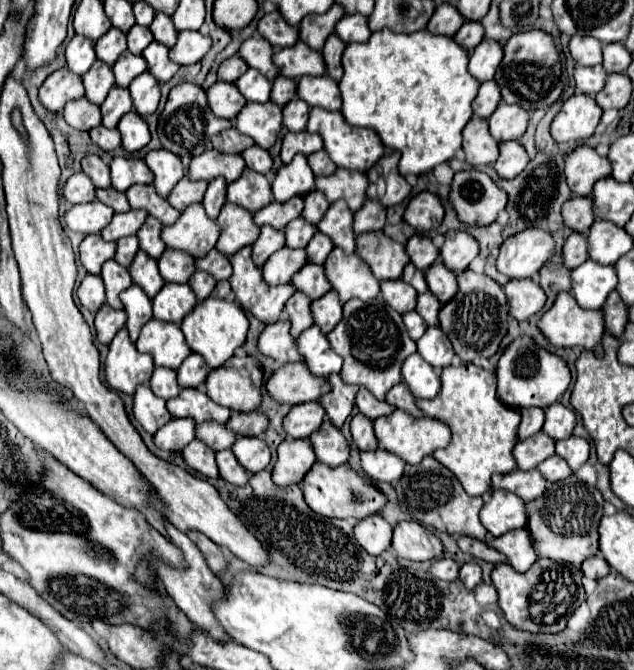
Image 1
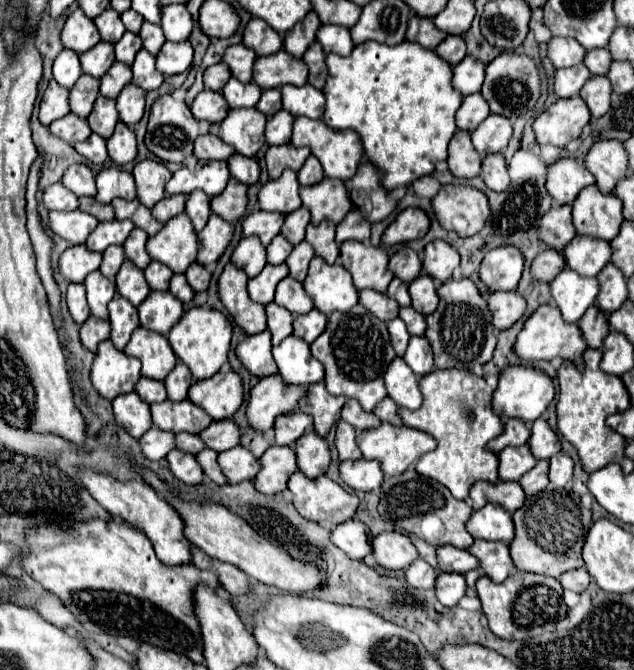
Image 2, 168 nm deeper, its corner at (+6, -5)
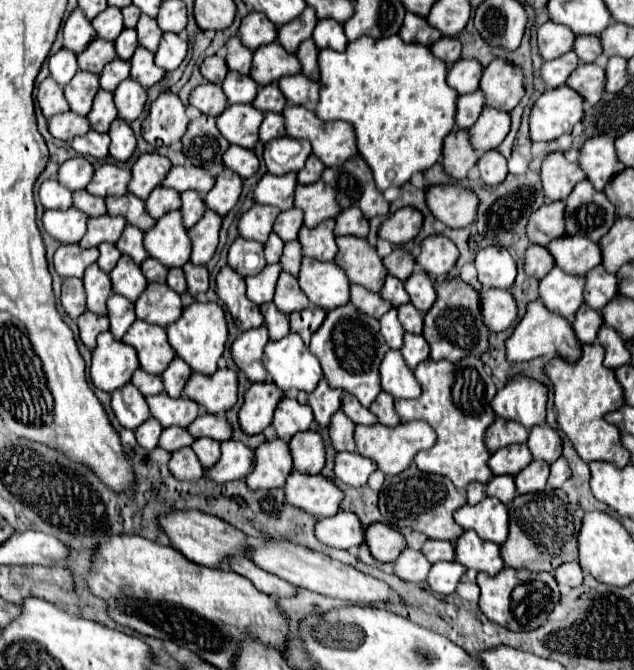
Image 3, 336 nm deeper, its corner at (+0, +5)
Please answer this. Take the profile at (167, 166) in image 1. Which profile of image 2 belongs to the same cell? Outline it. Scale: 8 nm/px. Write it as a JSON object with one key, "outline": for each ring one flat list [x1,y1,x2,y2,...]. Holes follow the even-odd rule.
{"outline":[[142,160,132,170,138,190,138,200,152,208,158,200,166,196,166,182,170,180,172,172,158,160]]}

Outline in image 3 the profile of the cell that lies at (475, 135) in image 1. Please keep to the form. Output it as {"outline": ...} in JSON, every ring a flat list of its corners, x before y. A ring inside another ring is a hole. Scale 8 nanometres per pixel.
{"outline":[[452,130,444,138,442,148,442,168,456,180,466,178,468,170,476,164,478,152,472,148,466,130]]}

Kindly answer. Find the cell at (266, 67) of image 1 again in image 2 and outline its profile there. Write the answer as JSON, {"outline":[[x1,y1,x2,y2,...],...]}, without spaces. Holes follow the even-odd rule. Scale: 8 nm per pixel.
{"outline":[[244,44,230,46,224,54,224,62,230,66,234,78,238,78,244,84,252,82,252,68,256,62,256,52,252,52,252,48,246,48]]}

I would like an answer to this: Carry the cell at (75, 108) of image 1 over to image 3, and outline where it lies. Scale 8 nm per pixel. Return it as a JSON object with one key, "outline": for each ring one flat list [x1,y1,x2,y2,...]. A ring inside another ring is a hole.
{"outline":[[64,112,64,114,56,114,54,118,50,118,48,130,54,138,70,142,76,136,86,134,90,130,90,124,88,124,86,116,78,116,74,112]]}

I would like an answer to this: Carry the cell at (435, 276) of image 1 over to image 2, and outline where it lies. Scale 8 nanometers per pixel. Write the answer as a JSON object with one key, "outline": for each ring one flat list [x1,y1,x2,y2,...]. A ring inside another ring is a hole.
{"outline":[[422,274,414,282,410,282,408,286,410,286,410,294,412,294,412,308,424,316,432,314,438,306,438,300,440,300,434,280,428,274]]}

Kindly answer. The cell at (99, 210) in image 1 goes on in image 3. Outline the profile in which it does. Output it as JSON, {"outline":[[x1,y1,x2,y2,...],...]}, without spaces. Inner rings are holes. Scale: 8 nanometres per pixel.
{"outline":[[76,208,70,210,46,210,42,216,44,230,60,244,76,244,86,234,88,216]]}

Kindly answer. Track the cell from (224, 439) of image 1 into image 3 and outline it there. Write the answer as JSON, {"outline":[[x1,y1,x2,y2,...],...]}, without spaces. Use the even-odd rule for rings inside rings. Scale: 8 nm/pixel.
{"outline":[[170,426,170,428,164,428,162,434,160,434,160,440,158,440,158,446,168,450,168,452,176,452,184,446,190,446,194,442,194,438,190,436,190,432,186,428,178,428,178,426]]}

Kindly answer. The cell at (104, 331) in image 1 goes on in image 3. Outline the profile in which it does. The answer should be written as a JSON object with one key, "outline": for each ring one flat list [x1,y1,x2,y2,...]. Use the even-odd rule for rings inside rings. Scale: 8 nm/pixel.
{"outline":[[84,312,80,318,78,318,78,330,80,330,80,342,88,348,88,350,94,350,96,346,96,336,100,332,106,332,110,328,110,322,106,316,96,316,96,314,90,314,90,312]]}

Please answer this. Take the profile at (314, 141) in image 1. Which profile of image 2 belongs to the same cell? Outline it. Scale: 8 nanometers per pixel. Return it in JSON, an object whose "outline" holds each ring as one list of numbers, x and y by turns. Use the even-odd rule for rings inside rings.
{"outline":[[292,144,270,146,266,152,266,164,268,164,270,178,278,178,284,172,284,168,300,170,308,156,310,156,310,148,296,148]]}

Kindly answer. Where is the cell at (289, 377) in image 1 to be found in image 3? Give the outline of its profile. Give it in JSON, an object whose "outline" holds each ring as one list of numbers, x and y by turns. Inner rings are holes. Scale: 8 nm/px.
{"outline":[[274,382,252,384,250,390,244,394,244,404,238,412,240,430,248,436,260,434,266,426,270,426,274,410,282,400,284,392,278,390]]}

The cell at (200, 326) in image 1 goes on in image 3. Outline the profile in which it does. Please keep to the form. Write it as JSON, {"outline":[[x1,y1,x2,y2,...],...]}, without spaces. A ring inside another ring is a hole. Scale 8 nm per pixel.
{"outline":[[192,302,188,308,184,308,182,318,178,318,178,322,172,322,166,328,166,334,176,356,182,358,192,368,192,372,200,372,200,374,216,372,216,364,224,352,224,344,228,338,228,324,226,324,226,316,220,304]]}

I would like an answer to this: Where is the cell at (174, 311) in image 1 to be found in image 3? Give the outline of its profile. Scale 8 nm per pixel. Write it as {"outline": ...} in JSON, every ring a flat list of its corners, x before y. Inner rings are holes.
{"outline":[[148,284,136,300,136,316,144,322,166,328,182,314,180,296,166,284]]}

